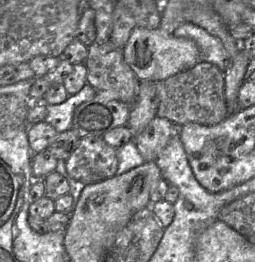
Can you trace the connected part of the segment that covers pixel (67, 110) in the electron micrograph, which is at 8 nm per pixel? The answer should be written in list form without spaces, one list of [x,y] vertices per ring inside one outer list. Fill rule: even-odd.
[[[88,83],[74,95],[60,104],[47,105],[47,115],[44,122],[52,125],[58,133],[72,128],[72,119],[75,109],[82,103],[92,99],[97,91]]]

